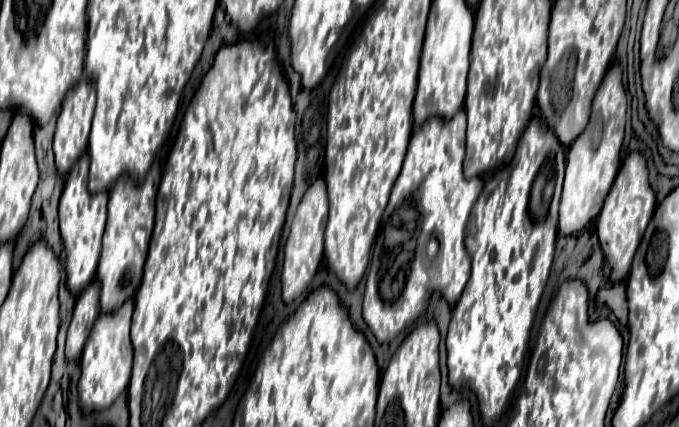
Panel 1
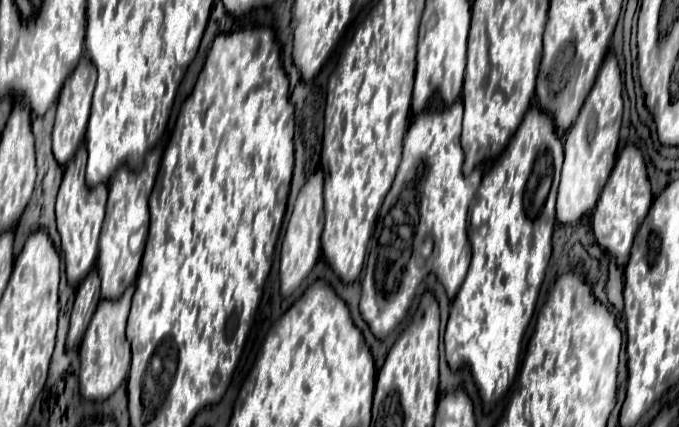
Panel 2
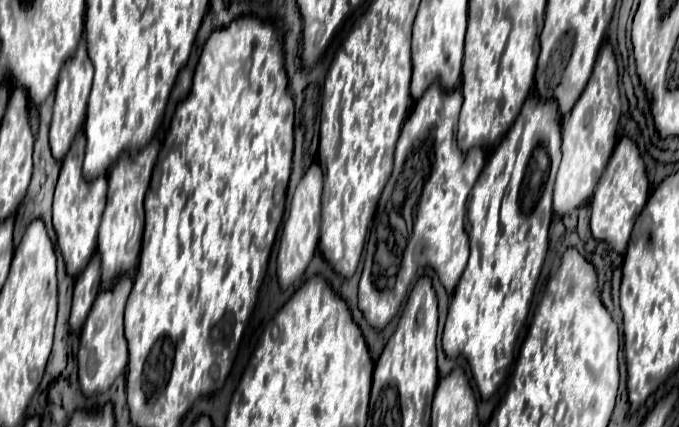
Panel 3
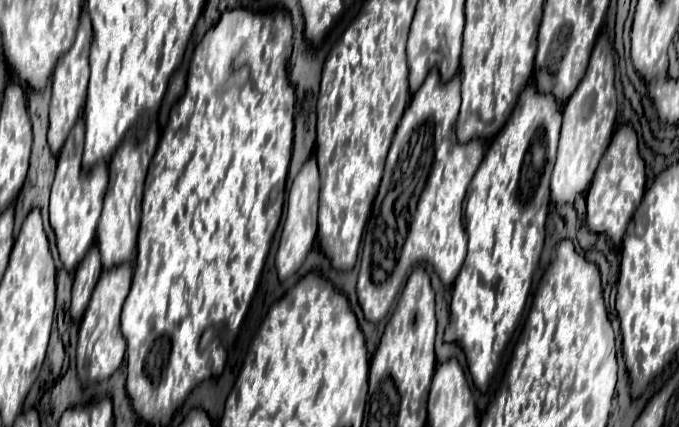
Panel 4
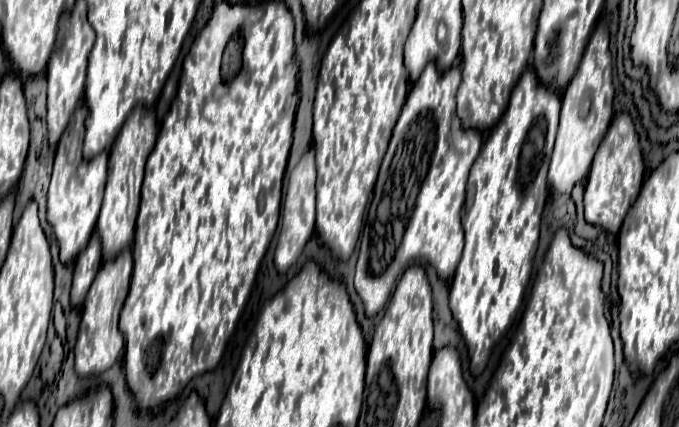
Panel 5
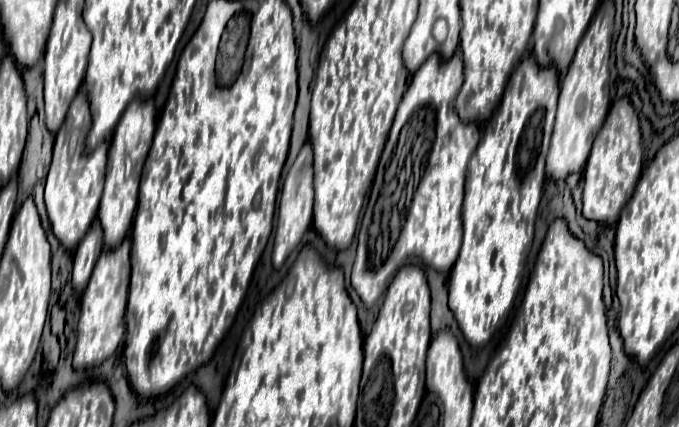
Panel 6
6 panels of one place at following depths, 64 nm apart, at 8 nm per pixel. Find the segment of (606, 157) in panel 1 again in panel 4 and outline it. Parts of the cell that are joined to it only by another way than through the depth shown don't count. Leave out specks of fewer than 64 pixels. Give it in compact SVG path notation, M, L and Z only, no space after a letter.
M600 36L594 46L584 80L580 82L580 86L564 106L558 160L550 182L554 204L574 204L576 196L590 188L594 172L600 164L600 158L604 156L610 144L610 138L614 134L616 114L618 114L618 102L616 102L616 88L614 88L612 46L606 36Z

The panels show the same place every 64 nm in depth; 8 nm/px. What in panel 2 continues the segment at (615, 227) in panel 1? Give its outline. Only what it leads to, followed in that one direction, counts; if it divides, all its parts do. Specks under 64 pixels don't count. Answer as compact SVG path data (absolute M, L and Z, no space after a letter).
M626 146L618 154L618 160L616 160L616 166L610 174L610 180L606 182L602 196L596 204L596 210L592 214L592 230L596 234L598 244L616 258L616 264L620 268L624 268L628 258L630 258L634 236L636 236L640 224L644 222L644 216L648 214L652 200L654 200L654 196L650 190L648 176L646 176L644 158L636 146Z

